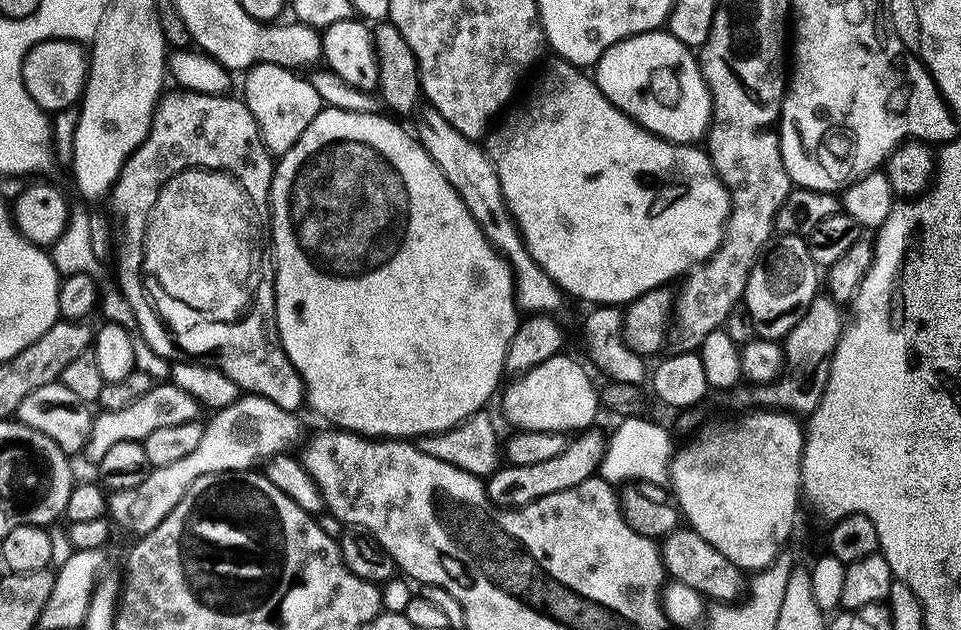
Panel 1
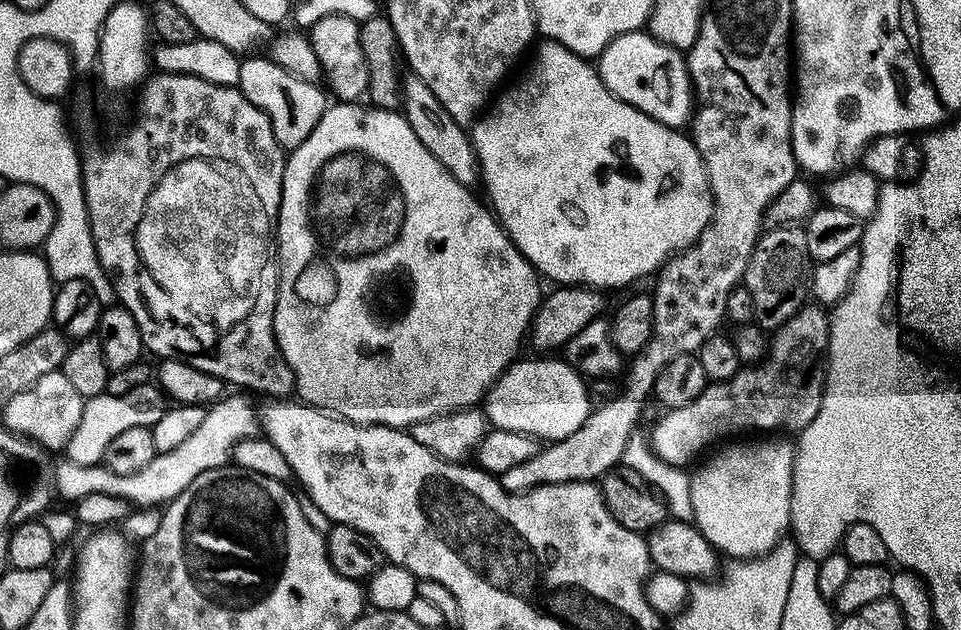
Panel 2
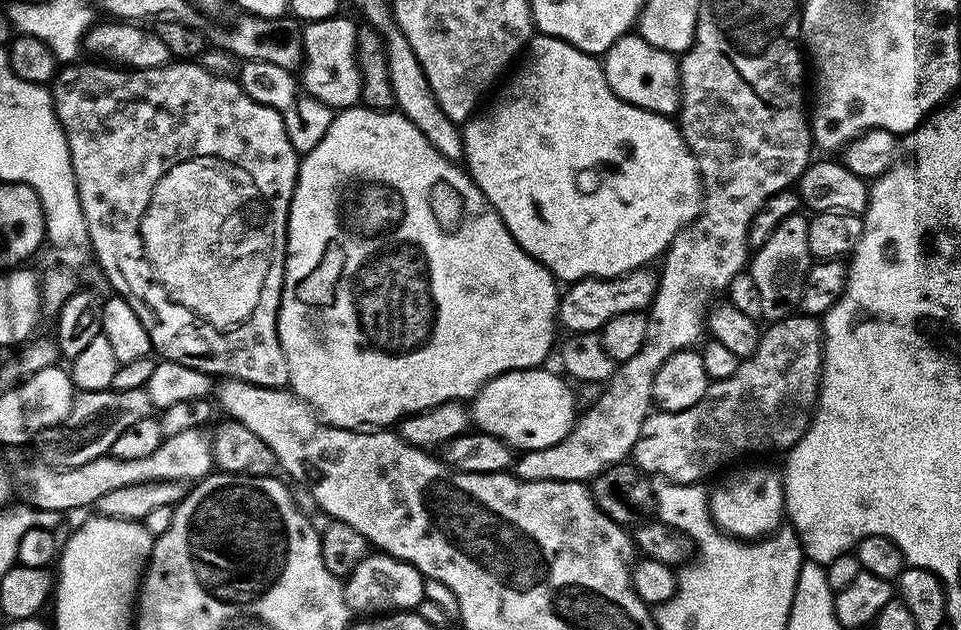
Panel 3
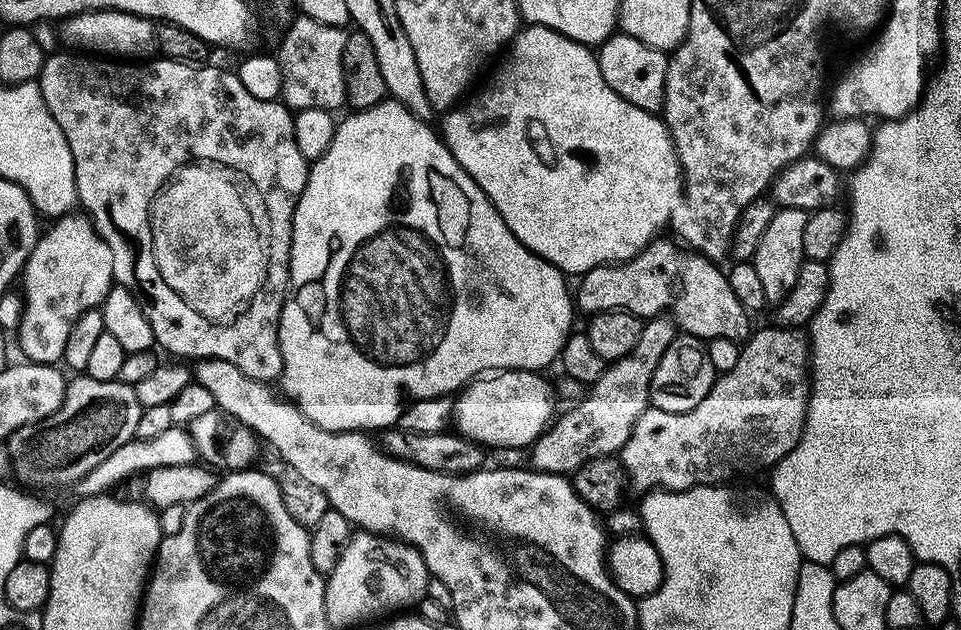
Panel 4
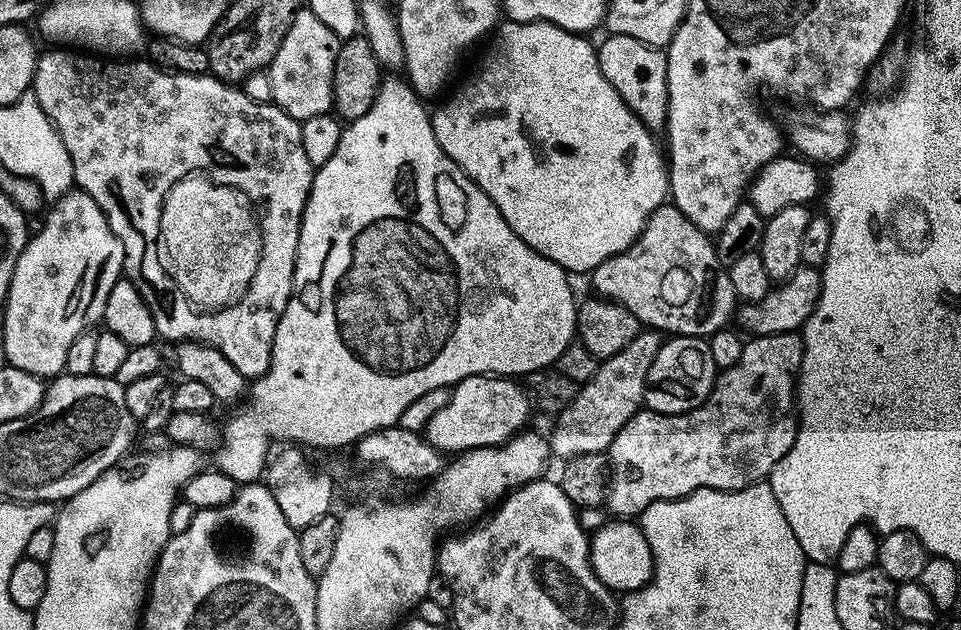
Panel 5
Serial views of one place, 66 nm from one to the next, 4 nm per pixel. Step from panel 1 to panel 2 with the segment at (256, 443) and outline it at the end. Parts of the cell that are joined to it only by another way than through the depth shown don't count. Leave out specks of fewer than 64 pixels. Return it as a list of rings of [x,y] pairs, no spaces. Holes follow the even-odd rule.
[[[236,394],[240,396],[225,395],[217,400],[204,413],[204,421],[202,426],[198,426],[198,430],[194,430],[194,434],[190,434],[190,438],[186,438],[186,442],[182,442],[182,446],[175,447],[169,452],[157,454],[148,466],[142,468],[138,473],[122,474],[114,473],[111,469],[105,467],[103,463],[99,464],[79,464],[73,460],[64,458],[60,464],[55,465],[56,472],[56,490],[59,499],[71,500],[77,502],[90,496],[90,494],[106,494],[112,495],[114,498],[122,499],[129,506],[139,506],[141,509],[155,508],[157,506],[167,505],[175,496],[182,494],[182,490],[186,490],[186,486],[190,486],[190,482],[194,482],[194,478],[198,478],[198,474],[206,474],[206,470],[214,470],[215,468],[225,467],[232,459],[232,453],[240,447],[241,443],[249,440],[258,432],[258,408],[247,400],[249,397],[244,394]]]

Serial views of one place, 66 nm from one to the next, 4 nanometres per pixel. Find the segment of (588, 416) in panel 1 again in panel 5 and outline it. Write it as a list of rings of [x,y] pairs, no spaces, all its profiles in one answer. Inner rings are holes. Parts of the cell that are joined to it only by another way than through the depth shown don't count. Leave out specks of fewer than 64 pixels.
[[[495,374],[471,376],[461,380],[452,388],[450,402],[438,410],[426,425],[426,437],[439,452],[445,454],[459,454],[470,448],[492,448],[496,444],[504,444],[511,436],[525,427],[528,420],[528,404],[530,396],[523,388],[519,388],[517,381],[512,378],[501,378]]]

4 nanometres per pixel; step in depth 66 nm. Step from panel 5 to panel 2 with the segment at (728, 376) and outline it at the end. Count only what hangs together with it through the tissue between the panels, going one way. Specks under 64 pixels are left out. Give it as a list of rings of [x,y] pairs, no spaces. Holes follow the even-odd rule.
[[[802,307],[784,325],[775,329],[768,355],[761,363],[741,367],[739,374],[732,380],[709,383],[704,393],[686,406],[667,409],[663,413],[665,416],[653,426],[652,434],[650,433],[651,448],[656,456],[662,462],[670,463],[676,468],[684,468],[691,460],[699,461],[708,452],[706,450],[711,444],[719,445],[723,436],[736,438],[739,437],[736,436],[739,432],[772,432],[775,428],[781,428],[784,431],[781,433],[784,434],[798,434],[803,428],[810,426],[810,422],[814,422],[814,414],[818,414],[818,406],[822,406],[829,323],[829,313],[823,307]]]

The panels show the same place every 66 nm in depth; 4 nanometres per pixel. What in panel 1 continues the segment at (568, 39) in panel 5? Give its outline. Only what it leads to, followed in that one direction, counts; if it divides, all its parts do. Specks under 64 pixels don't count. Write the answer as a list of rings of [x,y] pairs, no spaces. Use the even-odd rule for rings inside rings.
[[[556,62],[556,65],[541,78],[536,93],[517,112],[509,111],[503,117],[504,125],[500,129],[497,127],[487,137],[486,147],[498,170],[498,182],[502,182],[504,201],[508,203],[508,208],[516,219],[516,225],[524,235],[524,245],[528,247],[528,253],[532,255],[534,262],[538,262],[538,266],[542,266],[542,270],[550,274],[550,278],[561,292],[569,297],[577,296],[580,300],[589,300],[589,305],[592,306],[627,306],[634,298],[646,294],[646,290],[663,288],[672,282],[668,280],[674,279],[675,276],[683,277],[696,265],[712,259],[724,237],[724,225],[728,222],[728,213],[732,211],[732,198],[703,147],[675,144],[646,131],[640,124],[635,124],[626,113],[614,107],[604,97],[595,79],[584,72],[587,71],[581,70],[577,65]]]

